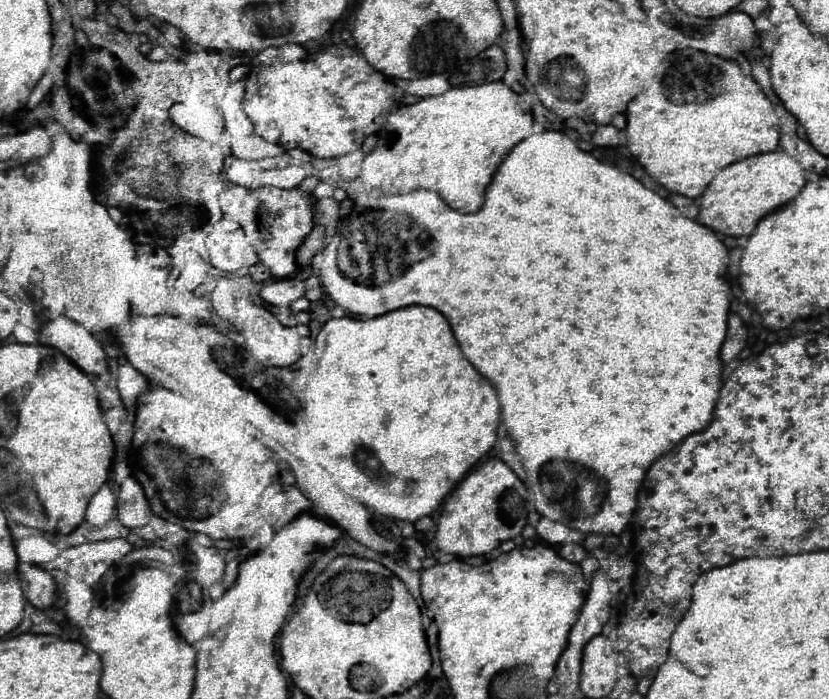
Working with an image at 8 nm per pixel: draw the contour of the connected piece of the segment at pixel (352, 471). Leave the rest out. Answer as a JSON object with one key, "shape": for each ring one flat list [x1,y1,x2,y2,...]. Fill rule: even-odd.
{"shape":[[403,306,397,308,393,312,387,312,383,316,375,316,375,318,333,318,329,320,319,336,317,336,317,348,319,348,319,362,315,366,315,370,309,374,309,382,307,382,307,390,305,390,305,430,301,436,297,436,297,440,293,444,289,444,289,452,297,458,295,462,291,462,290,470,294,472,295,478,325,478,325,472,329,472,331,480,335,482,337,488,341,488,345,494,357,498,359,502,363,502,367,508,373,508,375,512,381,512,385,516,393,516,405,522,413,522,421,516,431,514,439,502,443,500,443,496,453,490,457,486,457,482,495,446,497,442,497,428,501,422,501,402,497,398,497,388,493,386,493,382,489,382,489,378,485,378,483,374,479,374,479,370,461,354,445,318,429,308,429,306],[375,462,381,464,381,470,387,472,393,480,389,482,379,482,375,480]]}

